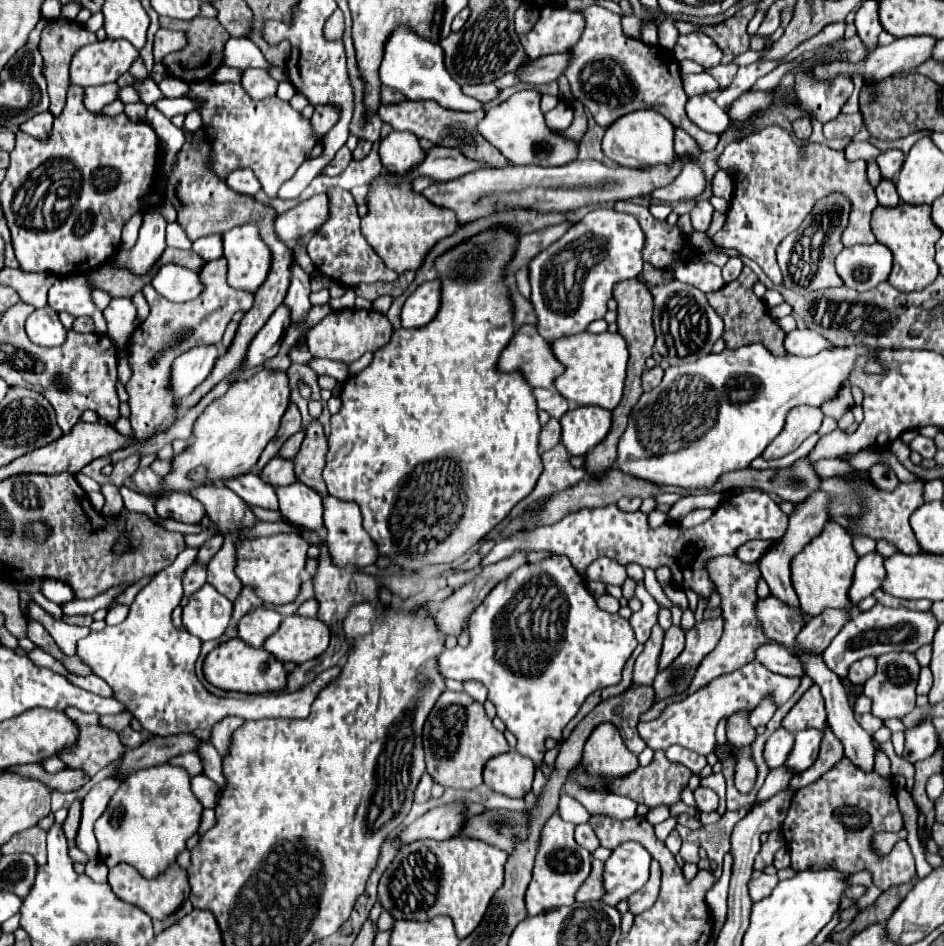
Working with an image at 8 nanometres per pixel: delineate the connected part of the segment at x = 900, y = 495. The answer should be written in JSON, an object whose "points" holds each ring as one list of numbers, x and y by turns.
{"points":[[849,471,845,473,841,479,849,481,849,489,859,493,859,501,863,511,855,513,855,515,847,515,851,519,851,535,853,537,871,537,873,541,889,541,891,545,895,545,901,553,907,555,915,555,921,551,921,545,909,525,909,515,923,503,923,487,925,487,925,479,917,479,917,481,909,481,909,483,899,483,893,491,881,491,873,485,871,477,865,471]]}

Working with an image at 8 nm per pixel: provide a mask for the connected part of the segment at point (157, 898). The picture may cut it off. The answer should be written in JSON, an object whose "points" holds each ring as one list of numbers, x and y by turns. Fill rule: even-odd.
{"points":[[119,863,115,865,111,871,109,871,109,885,113,889,113,893,125,901,125,903,131,903,139,909,143,909,149,917,153,919,165,919,169,915,173,915,185,899,189,899,189,893,191,893,191,885,189,885,189,879,187,879,187,871,181,869,177,863,171,865,161,877,157,879,145,879,141,877,133,867,129,867,127,863]]}

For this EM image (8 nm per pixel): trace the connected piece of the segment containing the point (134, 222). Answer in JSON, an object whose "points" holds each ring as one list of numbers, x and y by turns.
{"points":[[135,213,135,215,125,223,121,249,133,249,133,245,135,245,135,241,137,241,137,231,139,231,141,219,143,219,143,215,141,215,141,213]]}

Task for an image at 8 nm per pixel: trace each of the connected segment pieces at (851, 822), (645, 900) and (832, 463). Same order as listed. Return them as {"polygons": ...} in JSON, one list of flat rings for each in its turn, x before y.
{"polygons":[[[843,757,815,783,795,791,781,827,791,855,791,869,801,871,817,865,837,865,837,869,849,869,851,873,867,869,873,873,873,885,881,891,909,883,917,871,905,839,895,843,889,855,877,855,873,849,875,833,903,829,903,817,893,787,891,777,883,777,877,771,867,773]],[[651,861,651,877,649,881,639,889,635,891,631,897,629,897,629,903,631,903,631,911,637,915,637,913,643,913,647,909,653,907,653,903,657,901,657,895,659,895,661,885,661,869,657,861]],[[821,459,813,463,813,469,821,477,837,477,837,473,845,473,845,469,851,469,851,467,839,459]]]}

